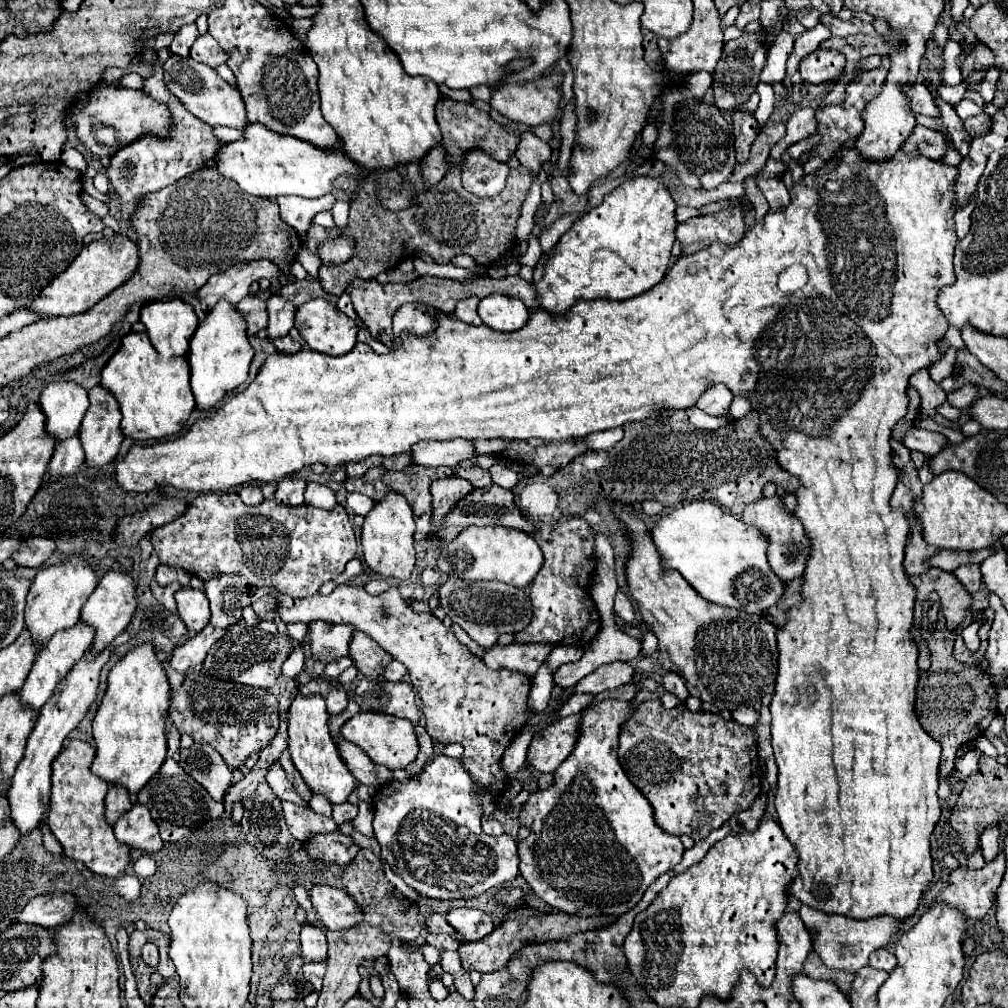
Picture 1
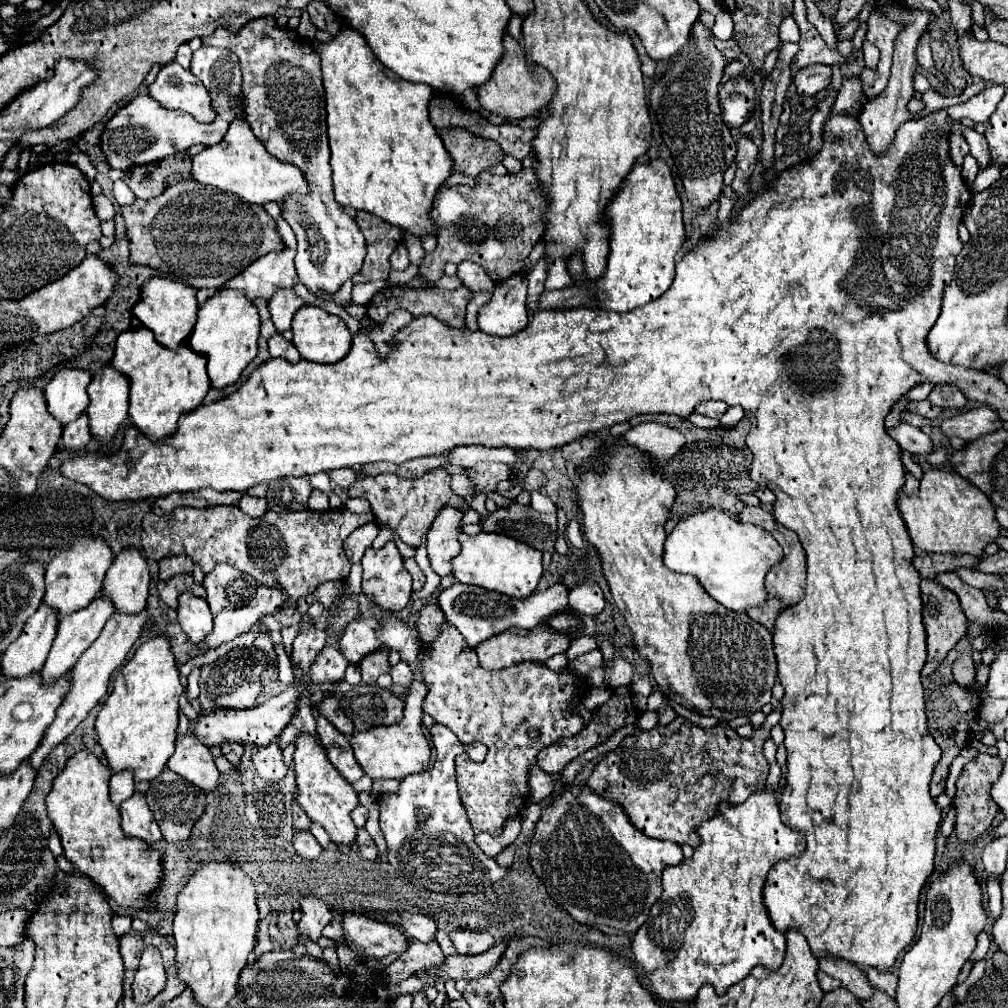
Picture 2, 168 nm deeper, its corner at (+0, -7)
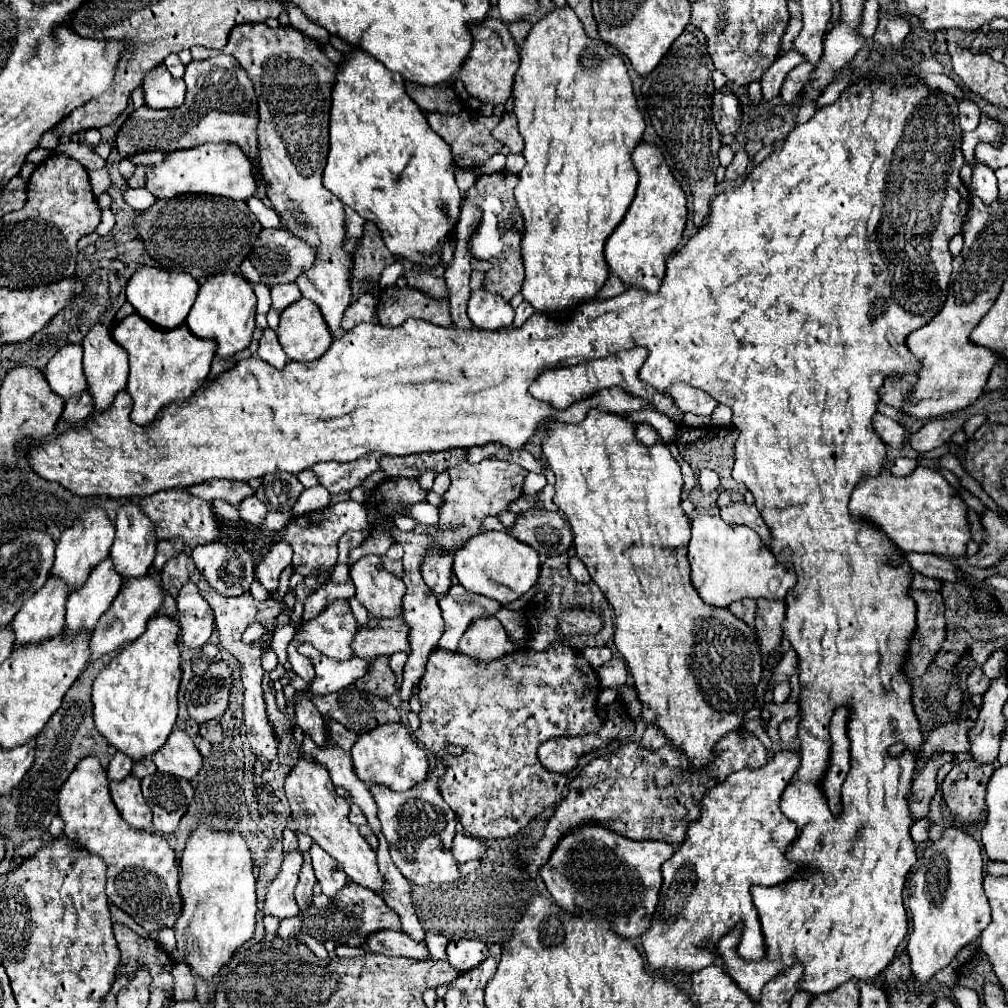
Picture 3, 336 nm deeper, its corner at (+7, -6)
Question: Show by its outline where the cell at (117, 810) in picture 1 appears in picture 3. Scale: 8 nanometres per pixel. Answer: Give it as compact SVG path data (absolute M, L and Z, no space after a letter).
M115 753L113 761L107 767L109 779L111 781L123 781L127 775L131 775L131 767L133 767L133 763L131 763L131 759L127 759L127 755Z

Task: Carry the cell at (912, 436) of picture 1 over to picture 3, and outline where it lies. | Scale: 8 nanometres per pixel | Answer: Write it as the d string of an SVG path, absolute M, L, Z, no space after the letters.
M881 413L875 415L873 427L879 433L879 437L887 445L891 445L893 449L903 449L903 445L907 443L907 431L905 431L905 427L901 423L897 423L897 421L881 415Z

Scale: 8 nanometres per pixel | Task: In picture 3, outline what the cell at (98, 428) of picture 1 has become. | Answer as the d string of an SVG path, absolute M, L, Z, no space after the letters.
M97 323L95 327L89 329L89 333L83 339L83 349L85 349L83 371L85 371L85 377L87 377L87 393L93 399L95 411L103 413L111 407L111 403L115 401L115 395L125 389L127 375L129 375L127 353L111 339L111 333L103 323Z

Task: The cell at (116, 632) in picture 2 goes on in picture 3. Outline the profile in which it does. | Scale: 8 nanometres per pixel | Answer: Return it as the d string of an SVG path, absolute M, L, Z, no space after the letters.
M145 575L143 579L135 579L135 583L123 583L123 589L117 593L115 601L103 613L95 631L91 633L89 663L95 663L103 655L107 655L111 651L119 651L119 647L125 647L125 645L133 643L145 631L149 617L155 615L155 611L161 607L161 603L163 603L163 589L153 577Z

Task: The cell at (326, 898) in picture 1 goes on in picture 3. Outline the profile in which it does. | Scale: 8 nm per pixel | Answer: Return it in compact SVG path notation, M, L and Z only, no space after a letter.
M375 931L375 935L367 935L365 947L371 953L381 953L387 957L411 957L411 959L427 959L427 945L413 941L403 931Z

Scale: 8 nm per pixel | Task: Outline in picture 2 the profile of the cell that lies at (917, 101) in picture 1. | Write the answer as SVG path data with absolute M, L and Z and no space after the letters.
M960 122L952 124L952 130L964 134L966 142L970 144L970 154L976 158L980 170L988 168L988 166L990 166L990 150L988 150L988 142L986 142L986 138L984 138L982 134L978 134L974 128L966 128L966 126L962 126Z

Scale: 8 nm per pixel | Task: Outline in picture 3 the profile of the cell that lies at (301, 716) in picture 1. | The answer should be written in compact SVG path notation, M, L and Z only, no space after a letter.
M299 757L297 765L289 771L285 779L285 791L291 805L291 827L309 835L317 845L321 845L337 863L343 867L349 879L355 883L379 891L383 885L383 875L377 869L375 851L367 845L367 841L357 831L357 825L349 823L349 803L335 793L335 787L329 779L329 773L323 765L313 761L305 761Z

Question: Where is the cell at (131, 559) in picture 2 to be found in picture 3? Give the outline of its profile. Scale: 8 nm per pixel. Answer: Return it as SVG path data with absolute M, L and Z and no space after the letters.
M133 501L119 509L115 521L115 541L111 547L111 561L123 581L145 577L155 557L155 527L143 517L139 505Z

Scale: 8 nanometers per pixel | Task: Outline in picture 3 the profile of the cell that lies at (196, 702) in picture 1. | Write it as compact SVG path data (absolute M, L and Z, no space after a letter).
M309 643L299 645L299 653L310 659L319 675L309 683L309 687L305 691L295 691L293 699L289 701L291 707L297 707L297 701L301 697L307 697L307 699L323 697L323 695L335 693L335 691L355 683L361 675L365 675L367 667L369 667L369 661L357 659L357 657L343 661L343 663L335 661L335 659L327 659L325 655L311 647Z

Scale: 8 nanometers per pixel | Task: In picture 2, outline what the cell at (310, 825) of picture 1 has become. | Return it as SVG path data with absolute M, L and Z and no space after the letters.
M298 832L298 834L294 834L292 844L296 848L296 854L302 856L302 858L306 858L306 860L314 860L322 852L320 844L314 840L314 836L310 832Z

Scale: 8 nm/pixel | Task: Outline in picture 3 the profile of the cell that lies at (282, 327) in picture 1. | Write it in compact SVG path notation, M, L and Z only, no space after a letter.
M287 283L287 285L275 285L271 287L271 307L281 313L285 307L289 307L291 303L295 303L301 297L301 291L295 287L295 283Z

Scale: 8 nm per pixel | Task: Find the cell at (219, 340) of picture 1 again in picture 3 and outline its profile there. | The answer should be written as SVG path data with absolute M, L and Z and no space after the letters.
M239 273L213 275L207 279L187 315L187 327L199 339L211 339L217 343L215 355L219 359L229 359L239 351L245 351L251 343L255 331L255 293L251 283L247 283Z

